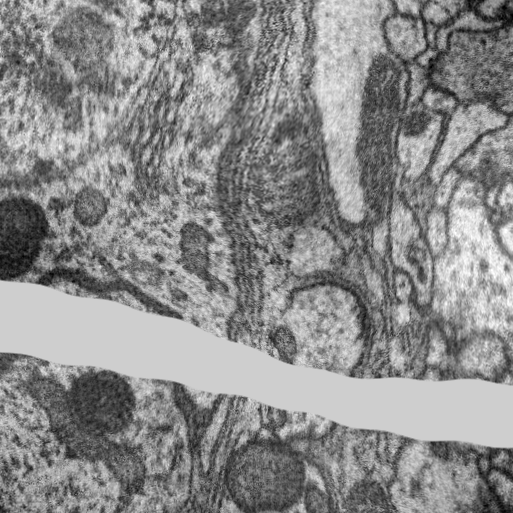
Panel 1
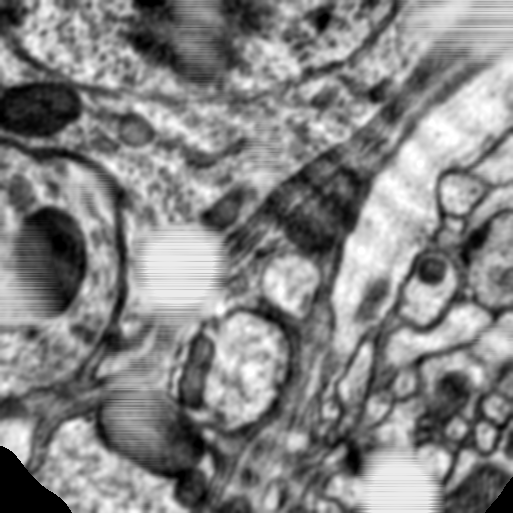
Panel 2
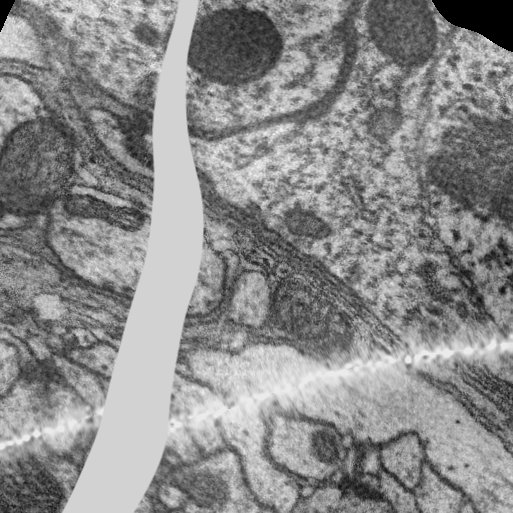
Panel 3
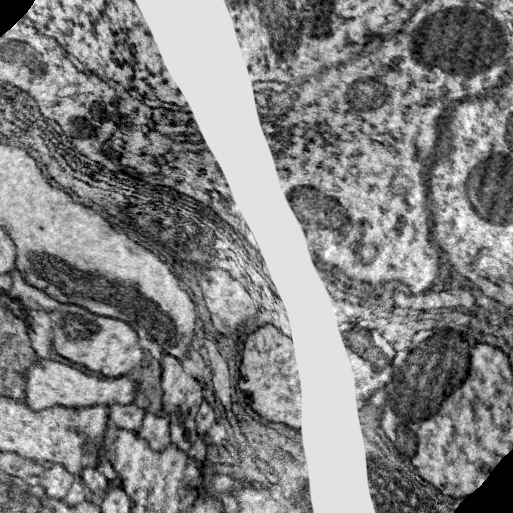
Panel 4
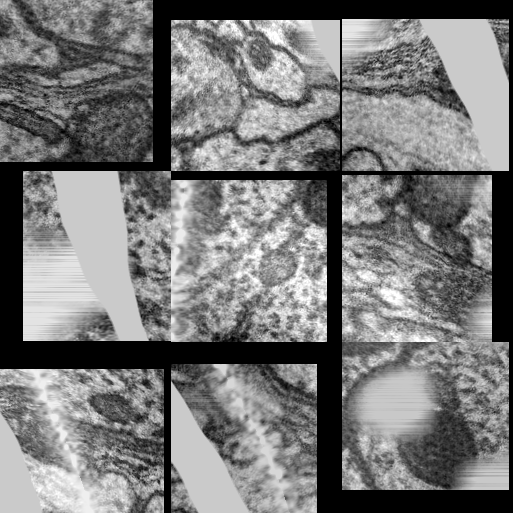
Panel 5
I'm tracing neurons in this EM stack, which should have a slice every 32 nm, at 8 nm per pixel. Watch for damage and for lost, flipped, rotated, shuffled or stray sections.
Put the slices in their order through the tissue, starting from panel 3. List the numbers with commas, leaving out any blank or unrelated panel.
3, 2, 5, 4, 1

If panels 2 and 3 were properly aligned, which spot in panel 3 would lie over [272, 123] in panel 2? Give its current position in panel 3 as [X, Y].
[398, 244]

